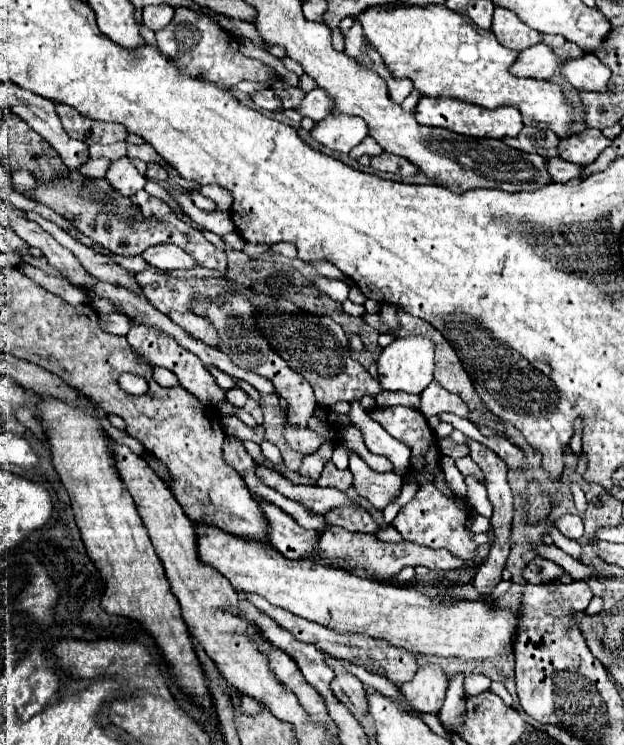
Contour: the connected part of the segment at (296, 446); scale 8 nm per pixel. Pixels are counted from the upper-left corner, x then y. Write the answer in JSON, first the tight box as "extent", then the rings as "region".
{"extent":[286,427,322,455],"region":[[[286,427],[286,441],[290,443],[290,447],[302,455],[310,455],[314,451],[318,451],[318,447],[322,445],[322,437],[316,435],[310,429],[294,429],[294,427]]]}

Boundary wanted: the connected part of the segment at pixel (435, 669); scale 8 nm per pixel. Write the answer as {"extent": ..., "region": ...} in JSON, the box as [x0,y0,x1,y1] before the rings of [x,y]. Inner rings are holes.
{"extent":[400,665,448,713],"region":[[[422,665],[412,681],[400,687],[402,695],[408,699],[410,709],[424,711],[424,713],[438,713],[444,695],[448,689],[448,675],[442,671],[440,665]]]}

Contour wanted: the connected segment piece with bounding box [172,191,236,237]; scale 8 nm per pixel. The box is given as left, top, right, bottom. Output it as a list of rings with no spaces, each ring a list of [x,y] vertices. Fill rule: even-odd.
[[[172,191],[172,195],[174,195],[174,199],[182,205],[184,213],[186,213],[194,223],[198,223],[200,227],[206,227],[206,229],[210,229],[212,233],[216,233],[216,235],[220,235],[220,237],[236,231],[230,213],[226,213],[226,211],[206,213],[206,211],[200,211],[200,209],[192,203],[192,199],[190,199],[188,195],[178,193],[178,191]]]

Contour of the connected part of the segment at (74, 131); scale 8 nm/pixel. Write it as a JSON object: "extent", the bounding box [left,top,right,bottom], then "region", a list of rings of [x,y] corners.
{"extent":[56,103,128,145],"region":[[[56,103],[56,113],[58,113],[66,133],[72,139],[78,139],[86,145],[92,145],[92,143],[110,145],[116,141],[126,141],[128,131],[120,123],[102,123],[102,121],[88,119],[84,115],[80,115],[74,107],[64,105],[64,103]]]}

